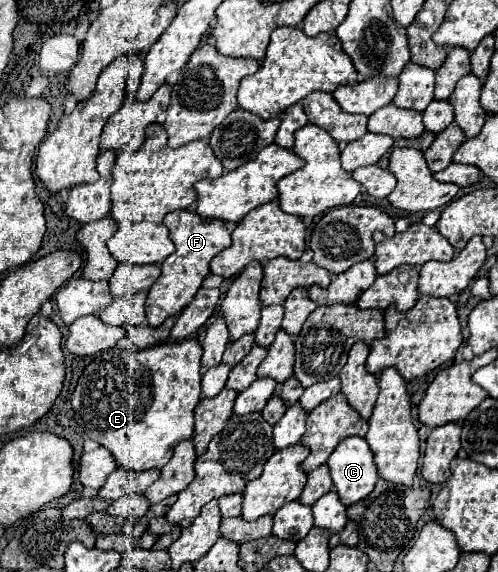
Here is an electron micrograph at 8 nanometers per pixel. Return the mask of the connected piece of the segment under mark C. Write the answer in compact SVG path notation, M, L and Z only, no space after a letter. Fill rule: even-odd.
M364 437L344 439L326 465L330 469L334 491L346 507L364 499L378 481L374 455Z

